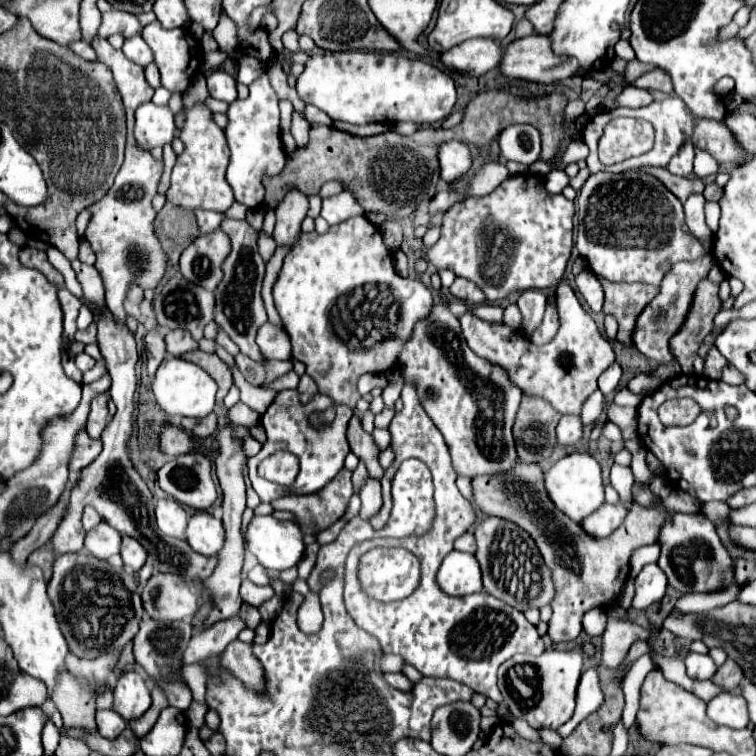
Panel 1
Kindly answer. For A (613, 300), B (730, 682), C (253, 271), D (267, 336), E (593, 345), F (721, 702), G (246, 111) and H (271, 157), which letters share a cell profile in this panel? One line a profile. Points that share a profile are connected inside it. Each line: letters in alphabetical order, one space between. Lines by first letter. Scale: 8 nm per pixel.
A
B
C
D
E
F
G H

